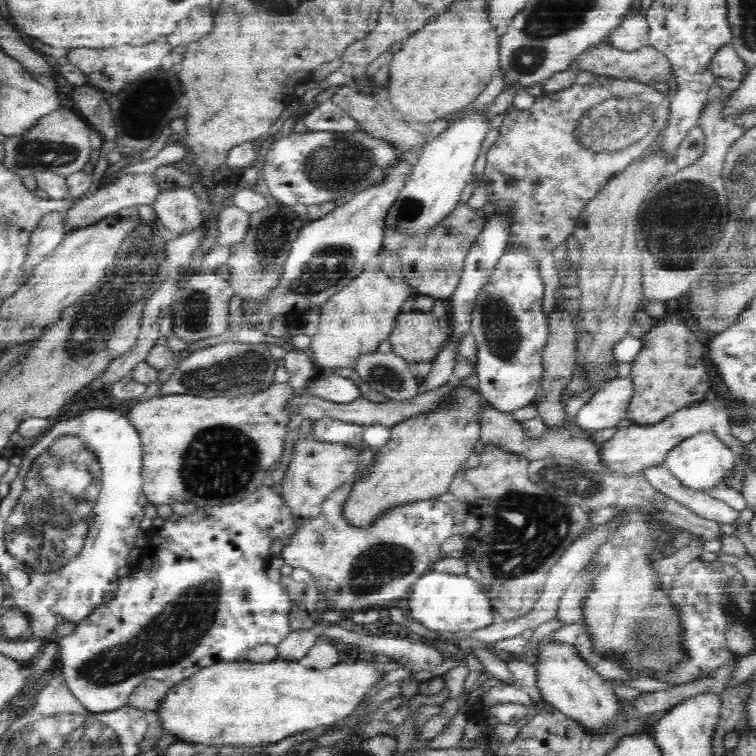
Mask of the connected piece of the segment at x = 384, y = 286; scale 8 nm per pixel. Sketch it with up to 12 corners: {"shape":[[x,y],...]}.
{"shape":[[361,272],[320,304],[320,374],[388,340],[410,284]]}

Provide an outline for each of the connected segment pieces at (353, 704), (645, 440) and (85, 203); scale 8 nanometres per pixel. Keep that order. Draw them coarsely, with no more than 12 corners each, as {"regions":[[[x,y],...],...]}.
{"regions":[[[368,660],[220,662],[152,716],[178,742],[278,743],[378,686]],[[730,400],[698,401],[653,425],[630,423],[602,443],[611,474],[637,476],[698,431],[739,460]],[[154,173],[124,174],[69,208],[66,231],[152,206]]]}

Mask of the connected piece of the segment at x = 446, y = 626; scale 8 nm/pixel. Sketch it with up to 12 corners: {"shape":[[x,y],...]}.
{"shape":[[428,570],[412,586],[412,620],[462,634],[498,621],[465,574]]}

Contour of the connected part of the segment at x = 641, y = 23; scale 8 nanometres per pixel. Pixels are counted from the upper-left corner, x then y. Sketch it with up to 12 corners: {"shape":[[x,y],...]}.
{"shape":[[626,15],[608,36],[625,51],[649,44],[647,15]]}

